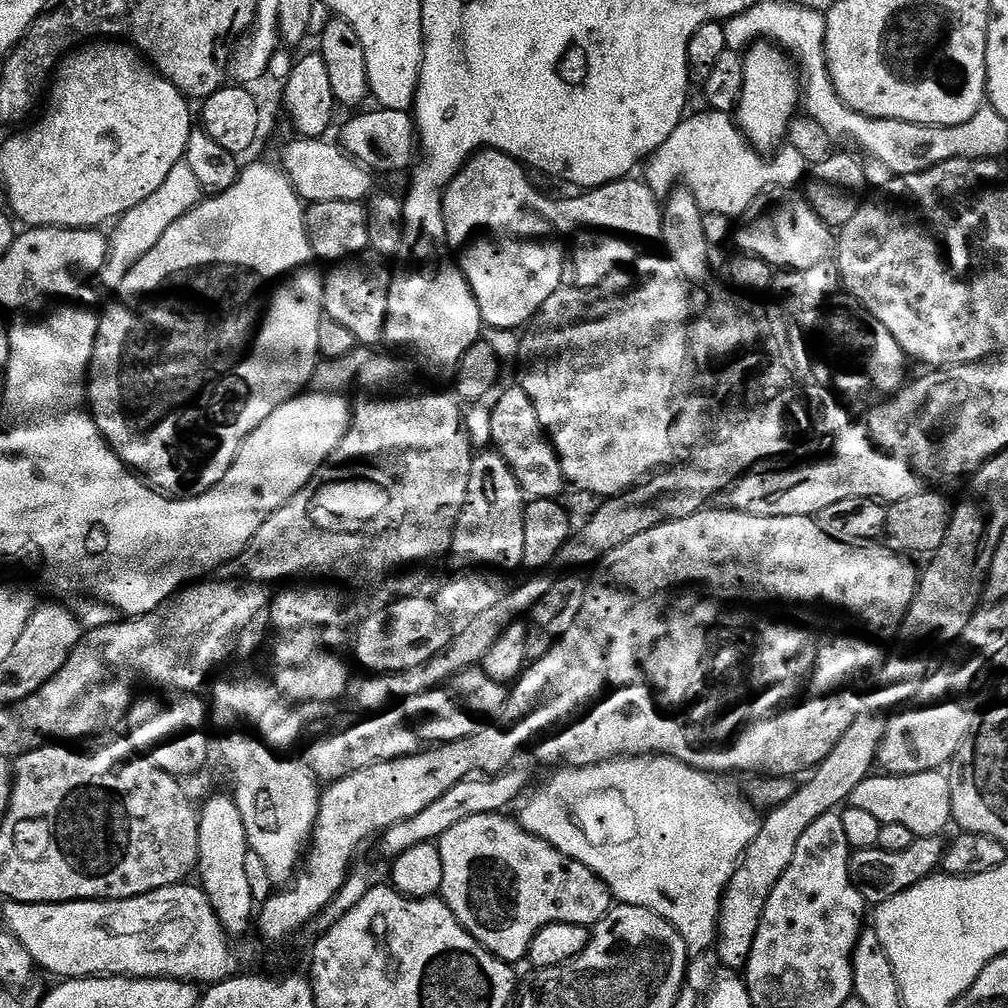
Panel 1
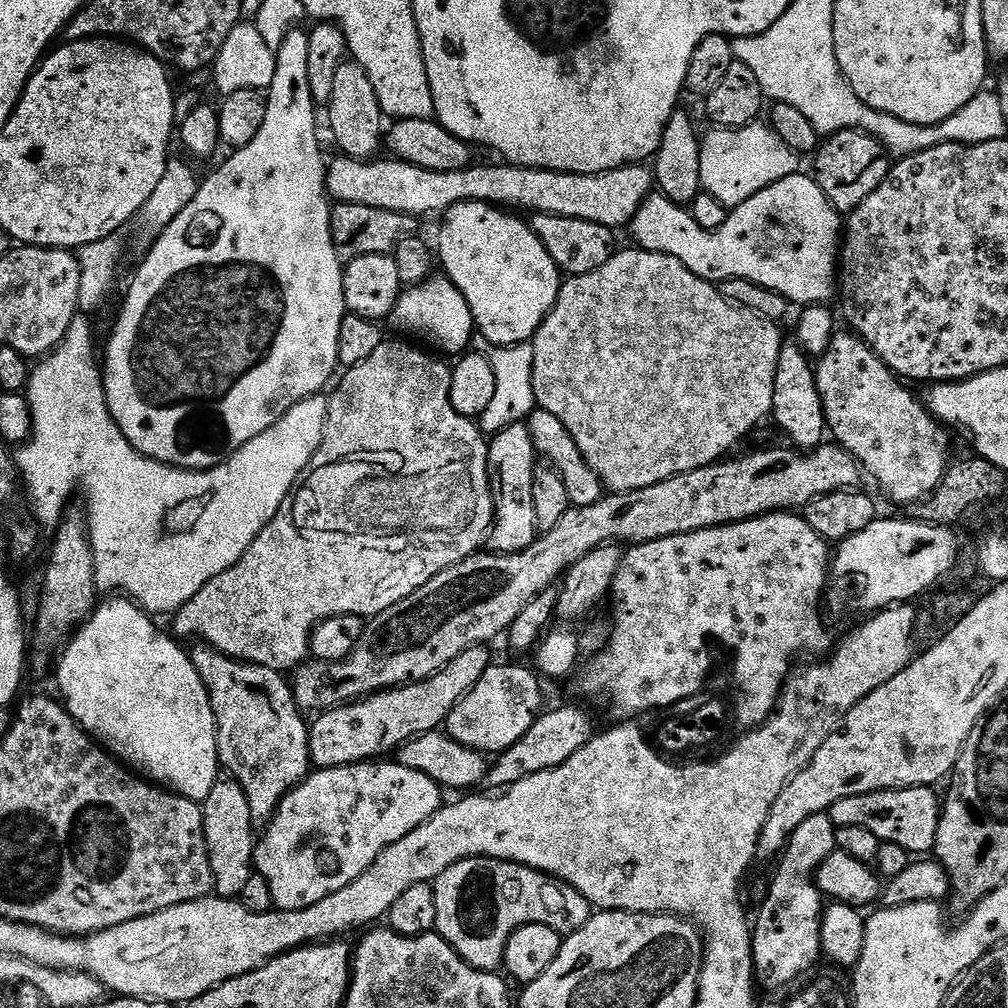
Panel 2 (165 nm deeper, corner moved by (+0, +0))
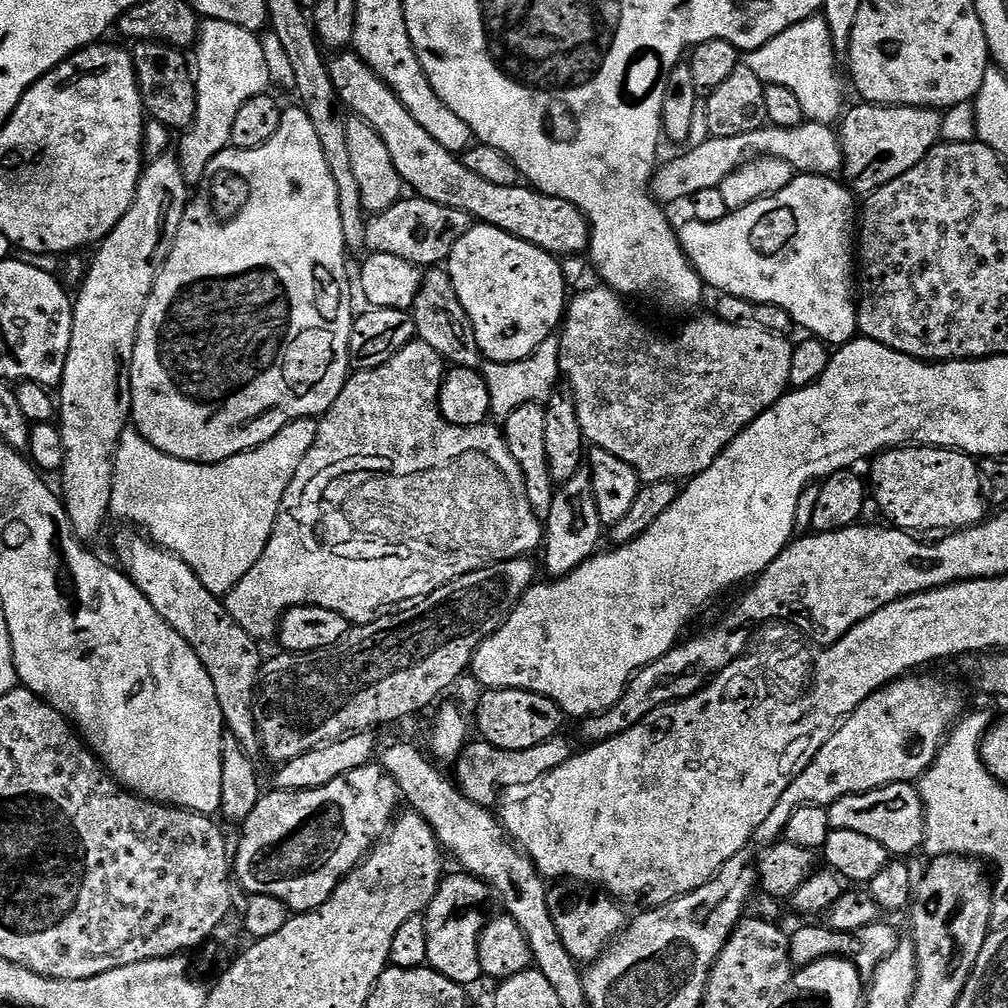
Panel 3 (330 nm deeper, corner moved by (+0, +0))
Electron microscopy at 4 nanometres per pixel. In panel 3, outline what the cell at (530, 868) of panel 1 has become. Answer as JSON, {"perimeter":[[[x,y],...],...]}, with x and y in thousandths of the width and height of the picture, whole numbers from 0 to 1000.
{"perimeter":[[[452,863],[449,869],[448,866],[441,868],[420,906],[423,915],[424,959],[452,976],[467,978],[472,971],[477,971],[474,935],[482,916],[480,904],[484,901],[484,892],[489,892],[489,889],[488,882],[479,873],[459,863]]]}

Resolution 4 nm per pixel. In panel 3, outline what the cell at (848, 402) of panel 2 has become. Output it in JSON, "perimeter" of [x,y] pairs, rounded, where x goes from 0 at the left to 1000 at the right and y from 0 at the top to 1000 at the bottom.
{"perimeter":[[[912,442],[883,444],[868,453],[863,463],[865,463],[863,488],[867,493],[867,500],[873,503],[873,508],[881,515],[878,517],[882,521],[896,527],[906,530],[946,529],[976,519],[981,511],[982,500],[978,495],[978,481],[974,475],[972,461],[958,448],[950,448],[942,444],[914,444]]]}

